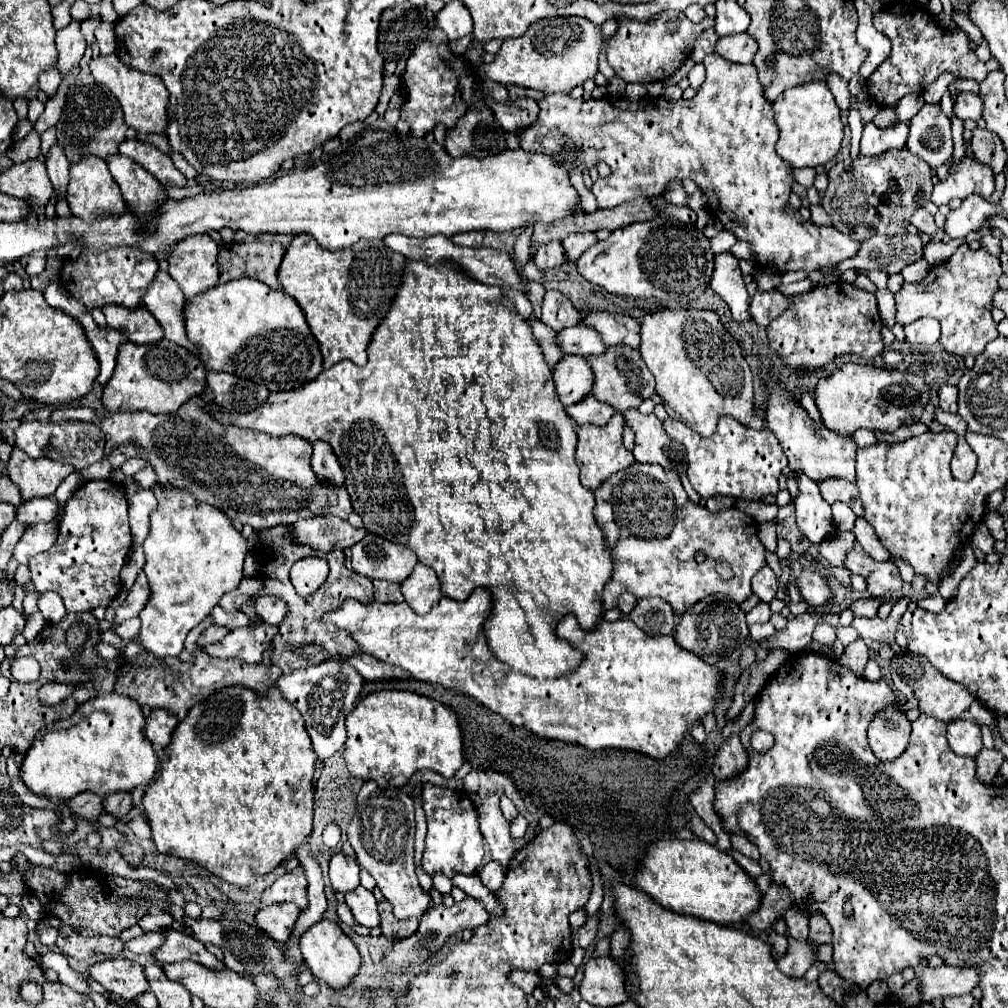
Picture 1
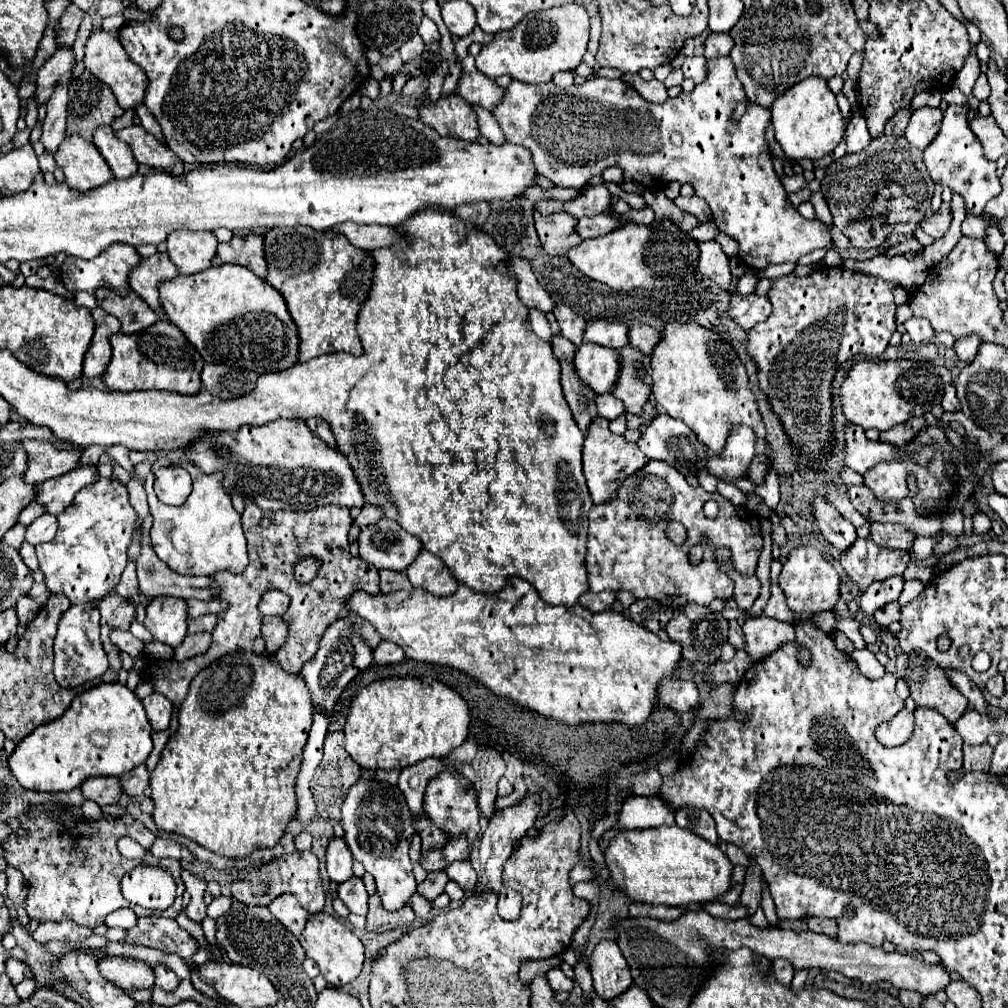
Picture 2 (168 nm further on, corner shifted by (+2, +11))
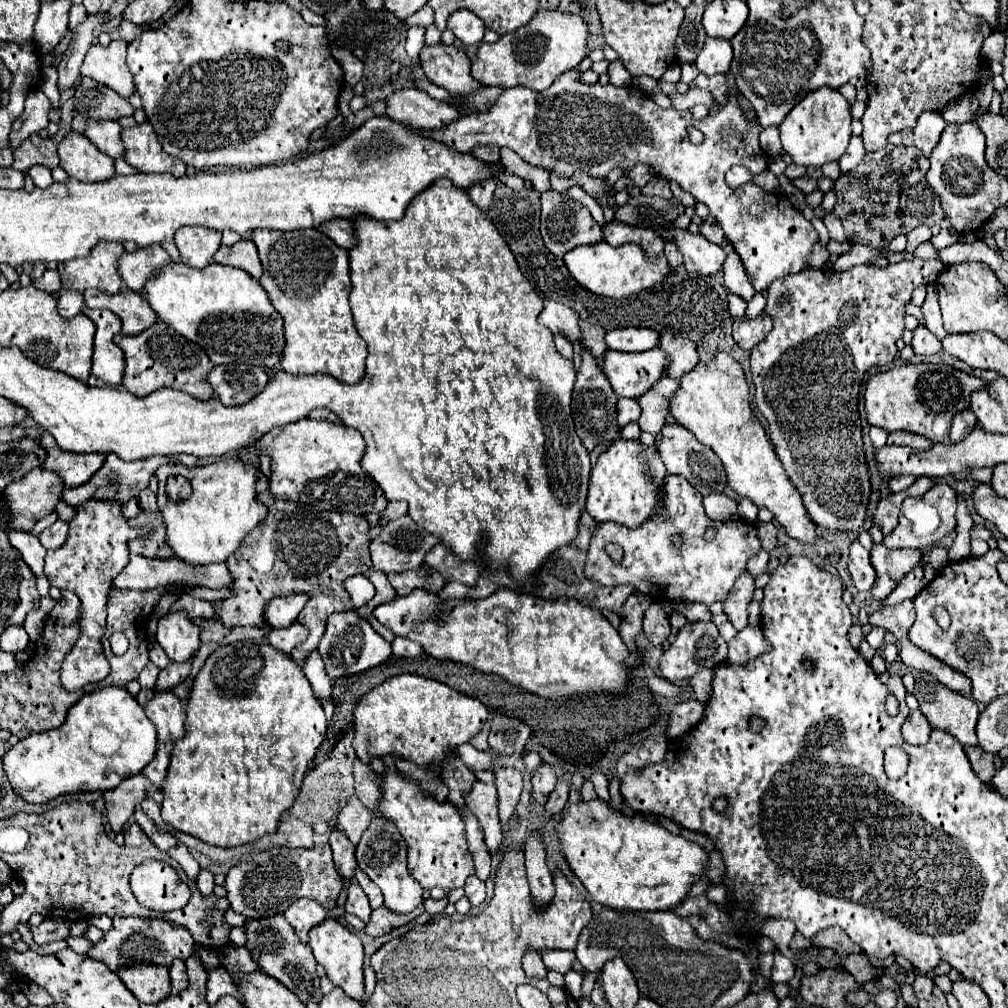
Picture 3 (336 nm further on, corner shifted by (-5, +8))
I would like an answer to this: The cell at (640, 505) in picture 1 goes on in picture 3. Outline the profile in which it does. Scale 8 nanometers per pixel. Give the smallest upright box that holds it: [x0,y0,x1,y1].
[585,476,761,606]

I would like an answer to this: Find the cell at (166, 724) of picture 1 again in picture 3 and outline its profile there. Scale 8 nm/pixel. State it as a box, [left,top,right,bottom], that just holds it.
[145,692,185,742]

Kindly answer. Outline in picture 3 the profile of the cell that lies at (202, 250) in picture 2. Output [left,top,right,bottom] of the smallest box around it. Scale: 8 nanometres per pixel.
[175,226,221,268]

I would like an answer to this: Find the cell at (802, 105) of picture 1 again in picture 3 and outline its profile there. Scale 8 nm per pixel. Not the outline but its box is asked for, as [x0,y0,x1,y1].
[779,88,851,166]

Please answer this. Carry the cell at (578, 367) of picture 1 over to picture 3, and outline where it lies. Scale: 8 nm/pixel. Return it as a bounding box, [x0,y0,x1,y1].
[605,348,667,398]

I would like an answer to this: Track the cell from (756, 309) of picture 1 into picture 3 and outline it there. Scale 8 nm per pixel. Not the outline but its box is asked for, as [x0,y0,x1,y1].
[733,312,773,352]

